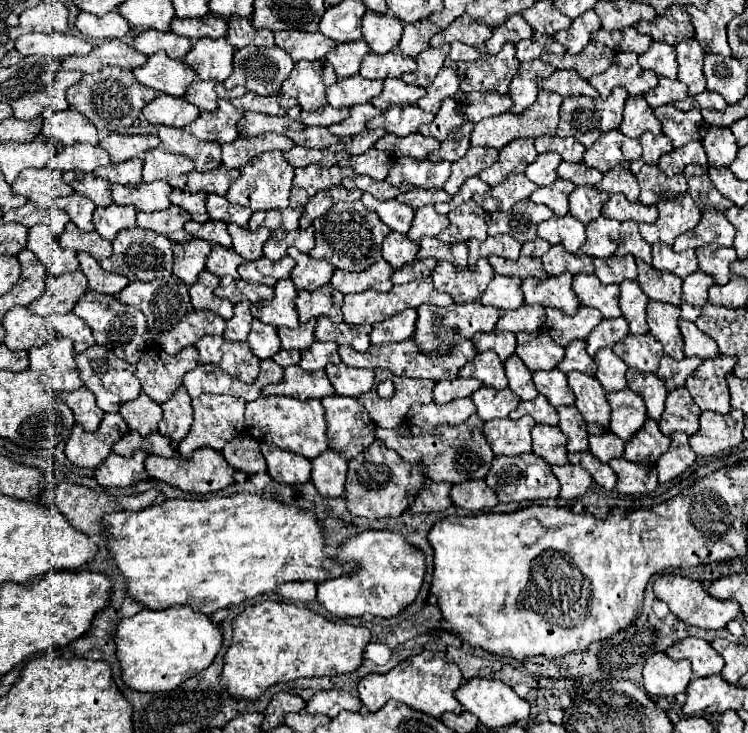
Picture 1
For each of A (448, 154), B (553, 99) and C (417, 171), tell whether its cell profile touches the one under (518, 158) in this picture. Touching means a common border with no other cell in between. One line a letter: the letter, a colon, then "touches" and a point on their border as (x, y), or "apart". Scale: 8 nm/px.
A: apart
B: touches (514, 139)
C: apart

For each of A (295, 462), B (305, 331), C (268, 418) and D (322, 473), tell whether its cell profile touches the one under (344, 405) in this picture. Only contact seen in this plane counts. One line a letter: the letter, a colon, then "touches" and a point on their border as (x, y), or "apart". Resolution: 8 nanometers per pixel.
A: apart
B: apart
C: touches (325, 423)
D: touches (339, 452)

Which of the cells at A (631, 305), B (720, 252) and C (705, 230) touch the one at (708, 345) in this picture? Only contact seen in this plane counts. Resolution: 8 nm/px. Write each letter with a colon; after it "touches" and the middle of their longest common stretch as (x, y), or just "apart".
A: apart
B: apart
C: apart

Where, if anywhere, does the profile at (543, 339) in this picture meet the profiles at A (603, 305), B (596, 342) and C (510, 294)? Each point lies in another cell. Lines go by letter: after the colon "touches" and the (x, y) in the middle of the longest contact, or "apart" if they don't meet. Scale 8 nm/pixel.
A: apart
B: apart
C: apart

